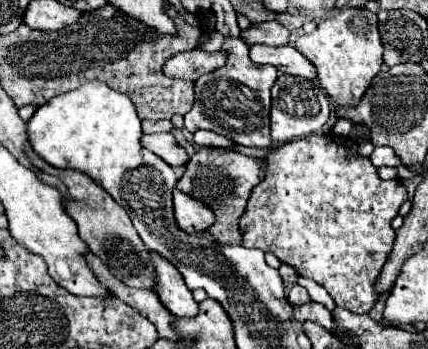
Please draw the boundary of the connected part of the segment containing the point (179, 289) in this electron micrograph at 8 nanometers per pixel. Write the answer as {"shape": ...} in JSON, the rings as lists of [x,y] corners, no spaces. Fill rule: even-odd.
{"shape":[[[151,253],[151,259],[157,271],[155,293],[159,295],[161,303],[175,317],[195,317],[199,313],[199,305],[187,289],[185,281],[181,281],[181,273],[177,273],[177,269],[169,265],[169,261],[163,261],[163,257],[157,253]]]}

